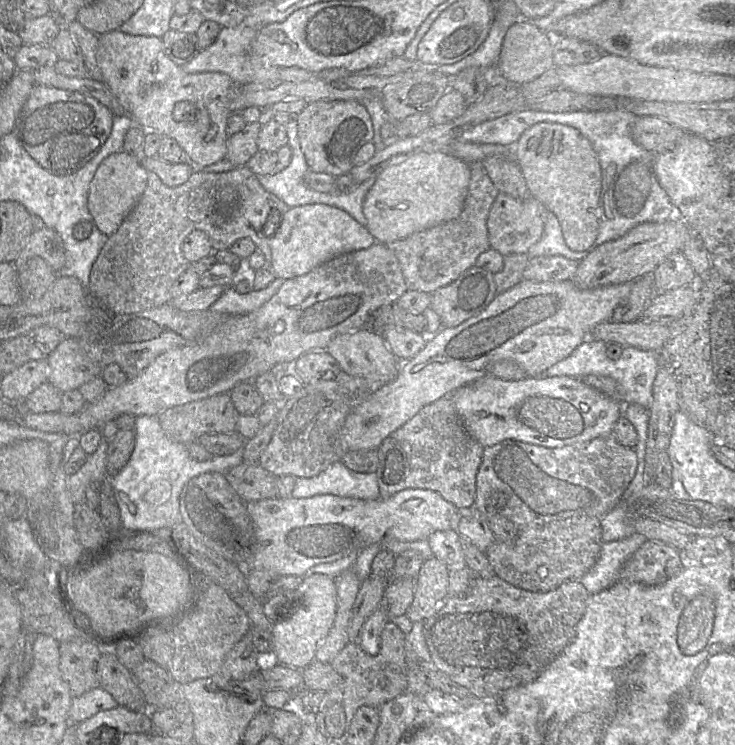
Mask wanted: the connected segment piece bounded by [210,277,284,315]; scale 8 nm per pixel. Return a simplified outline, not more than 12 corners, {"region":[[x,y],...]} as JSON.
{"region":[[283,283],[266,288],[244,294],[226,287],[210,310],[221,315],[253,312]]}

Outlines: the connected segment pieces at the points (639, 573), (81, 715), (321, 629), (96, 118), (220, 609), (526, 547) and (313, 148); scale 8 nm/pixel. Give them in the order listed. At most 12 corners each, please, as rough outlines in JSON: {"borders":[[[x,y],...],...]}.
{"borders":[[[647,540],[617,581],[661,585],[683,569],[679,552]],[[102,688],[73,697],[70,723],[116,708],[117,701]],[[305,576],[274,622],[278,663],[302,670],[333,626],[334,578]],[[36,84],[11,133],[55,176],[112,131],[91,96]],[[209,586],[172,630],[181,684],[220,673],[249,630],[243,608]],[[600,519],[518,527],[485,554],[494,576],[547,592],[595,565]],[[356,100],[308,103],[296,115],[310,170],[349,174],[373,139]]]}

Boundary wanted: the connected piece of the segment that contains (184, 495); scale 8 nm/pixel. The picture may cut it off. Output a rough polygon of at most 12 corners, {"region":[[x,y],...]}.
{"region":[[224,474],[191,479],[180,512],[193,536],[251,568],[255,527]]}

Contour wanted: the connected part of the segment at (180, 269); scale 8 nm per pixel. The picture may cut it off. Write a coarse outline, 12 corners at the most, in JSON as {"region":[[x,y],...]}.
{"region":[[246,165],[165,185],[138,203],[92,266],[89,296],[115,315],[171,301],[191,265],[269,239],[290,207]]}

